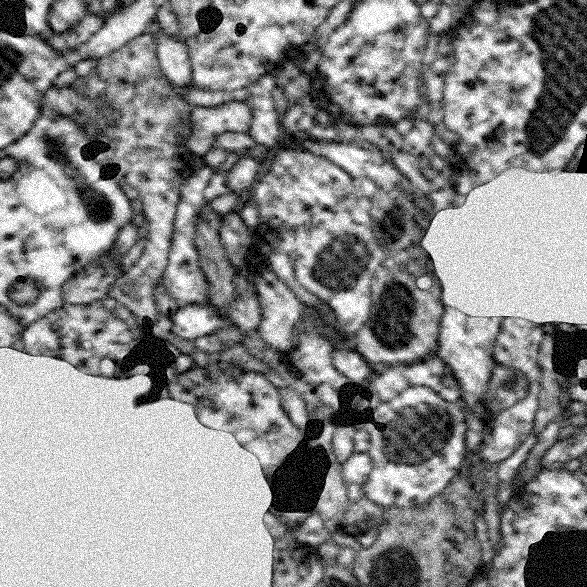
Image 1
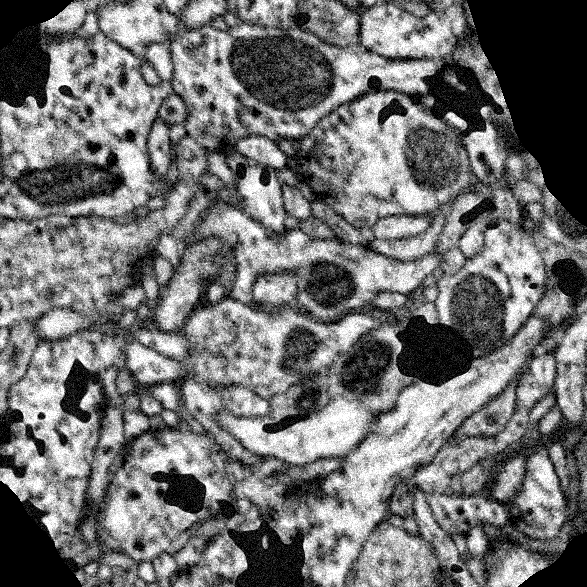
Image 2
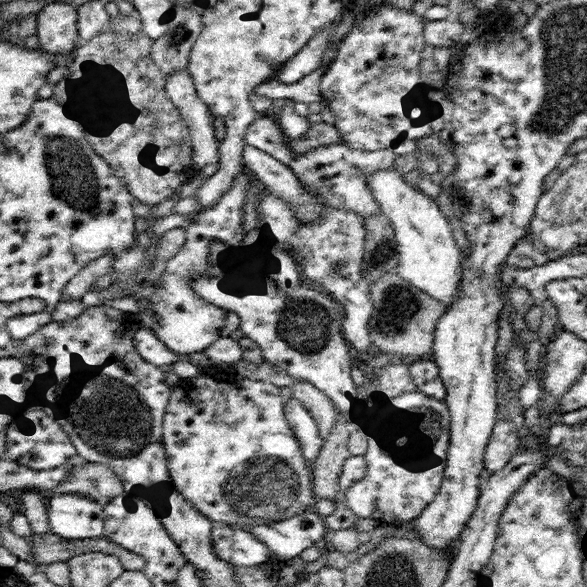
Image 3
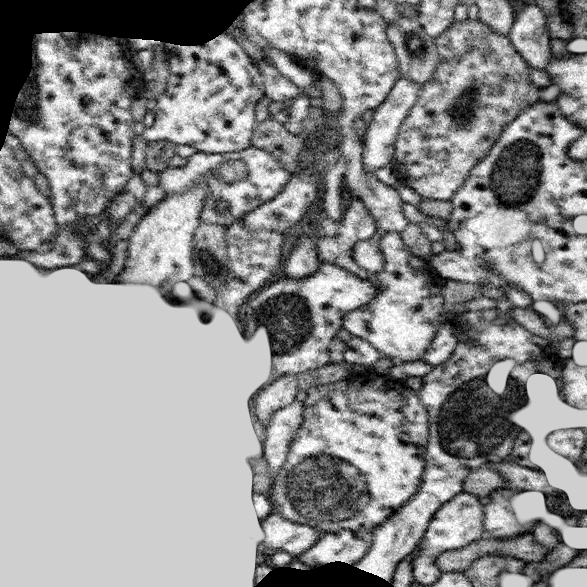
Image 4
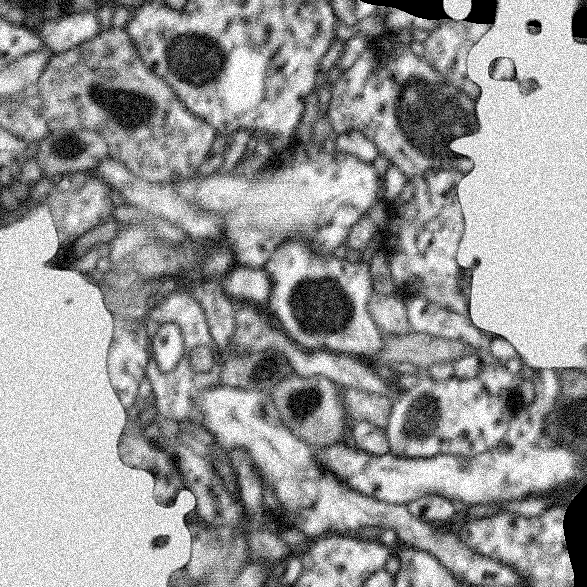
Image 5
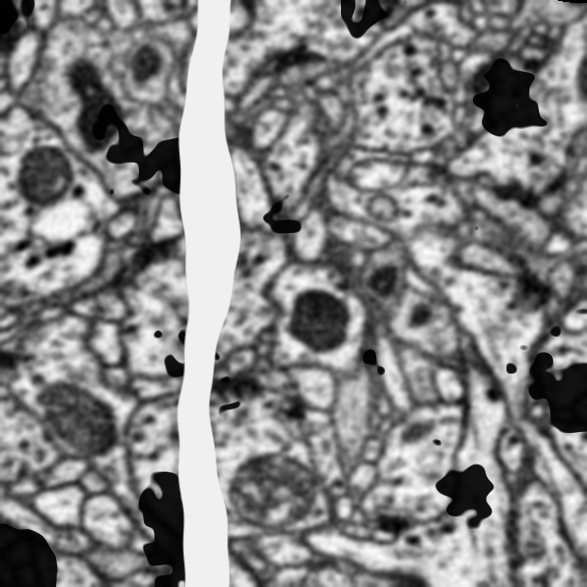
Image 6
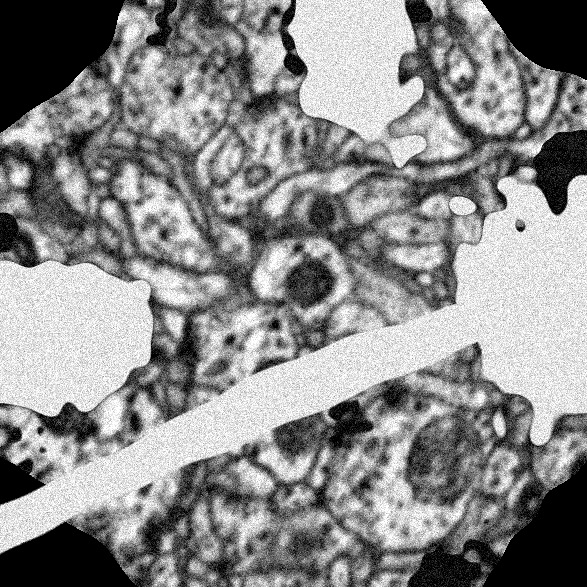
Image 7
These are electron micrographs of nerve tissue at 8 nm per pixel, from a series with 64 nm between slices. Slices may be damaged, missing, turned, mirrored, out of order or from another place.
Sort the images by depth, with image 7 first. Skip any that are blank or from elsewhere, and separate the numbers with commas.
7, 6, 5, 4, 3, 2, 1

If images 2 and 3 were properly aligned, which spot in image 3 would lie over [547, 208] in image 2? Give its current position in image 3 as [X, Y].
[370, 550]

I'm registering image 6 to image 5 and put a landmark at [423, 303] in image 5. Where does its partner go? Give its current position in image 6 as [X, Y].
[305, 423]

